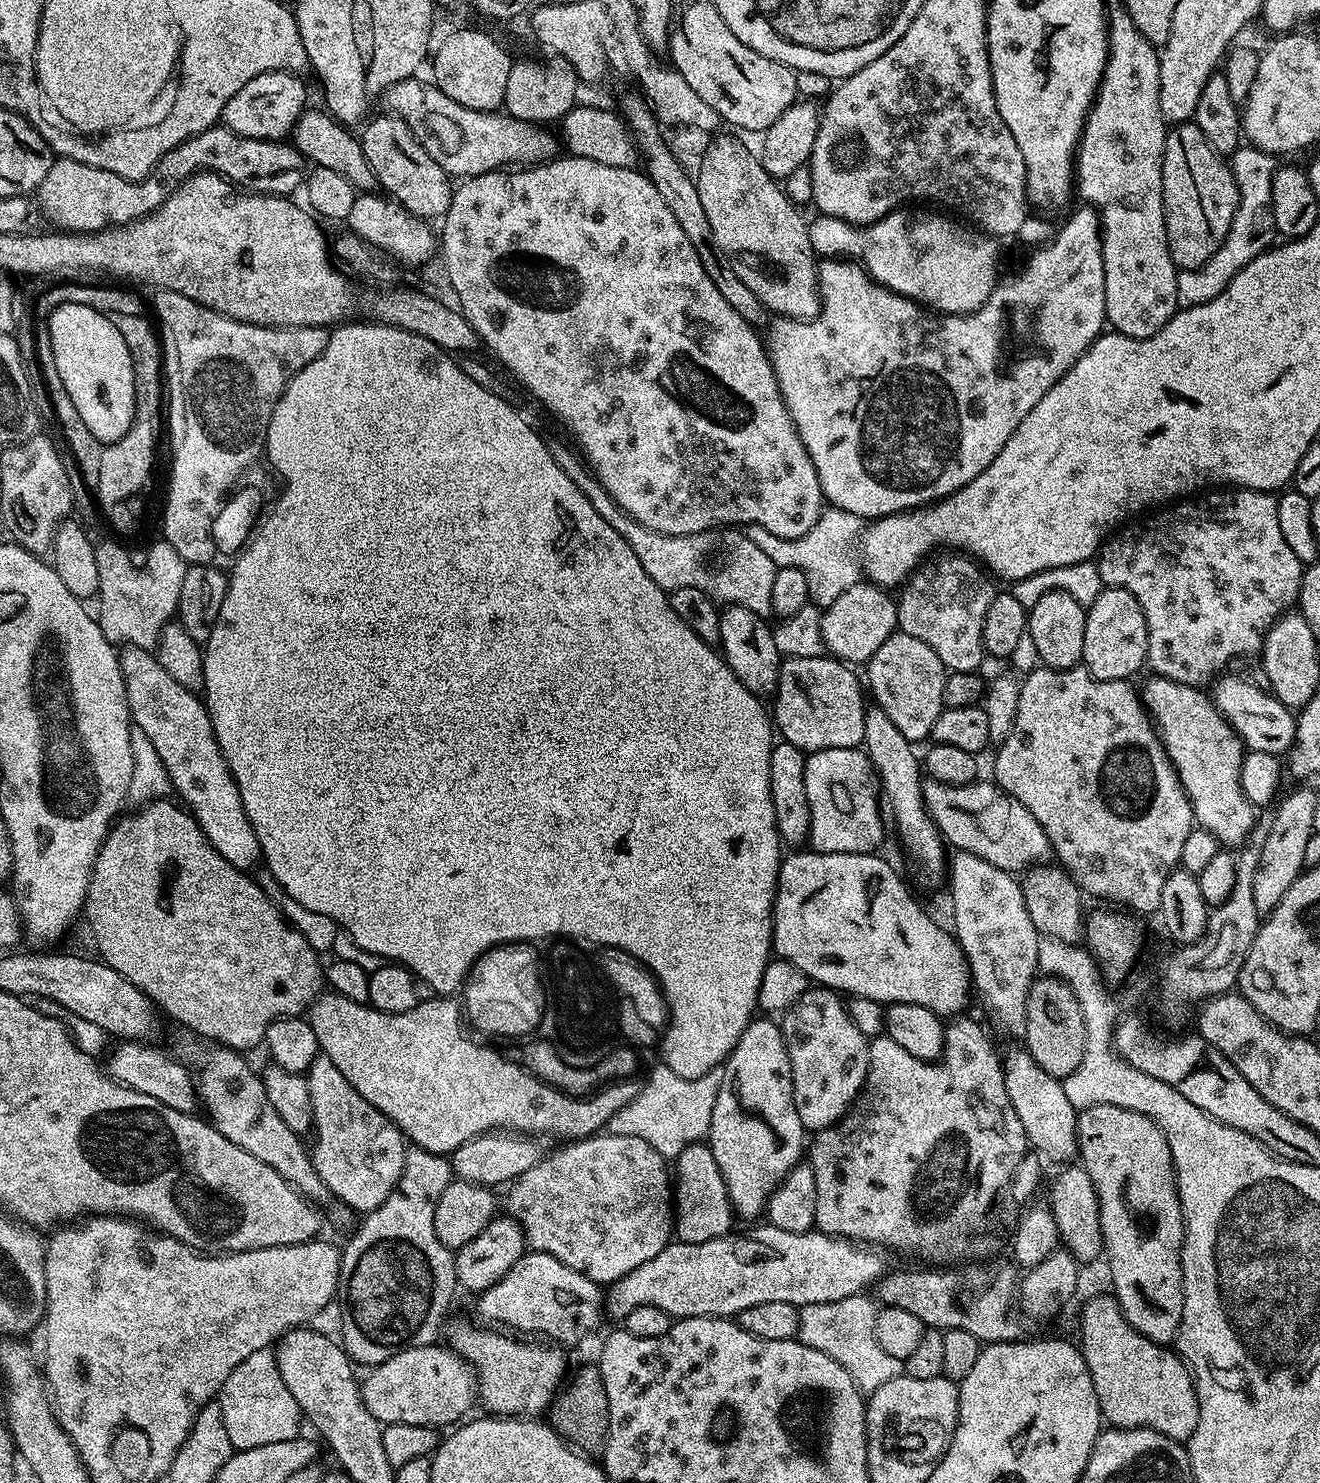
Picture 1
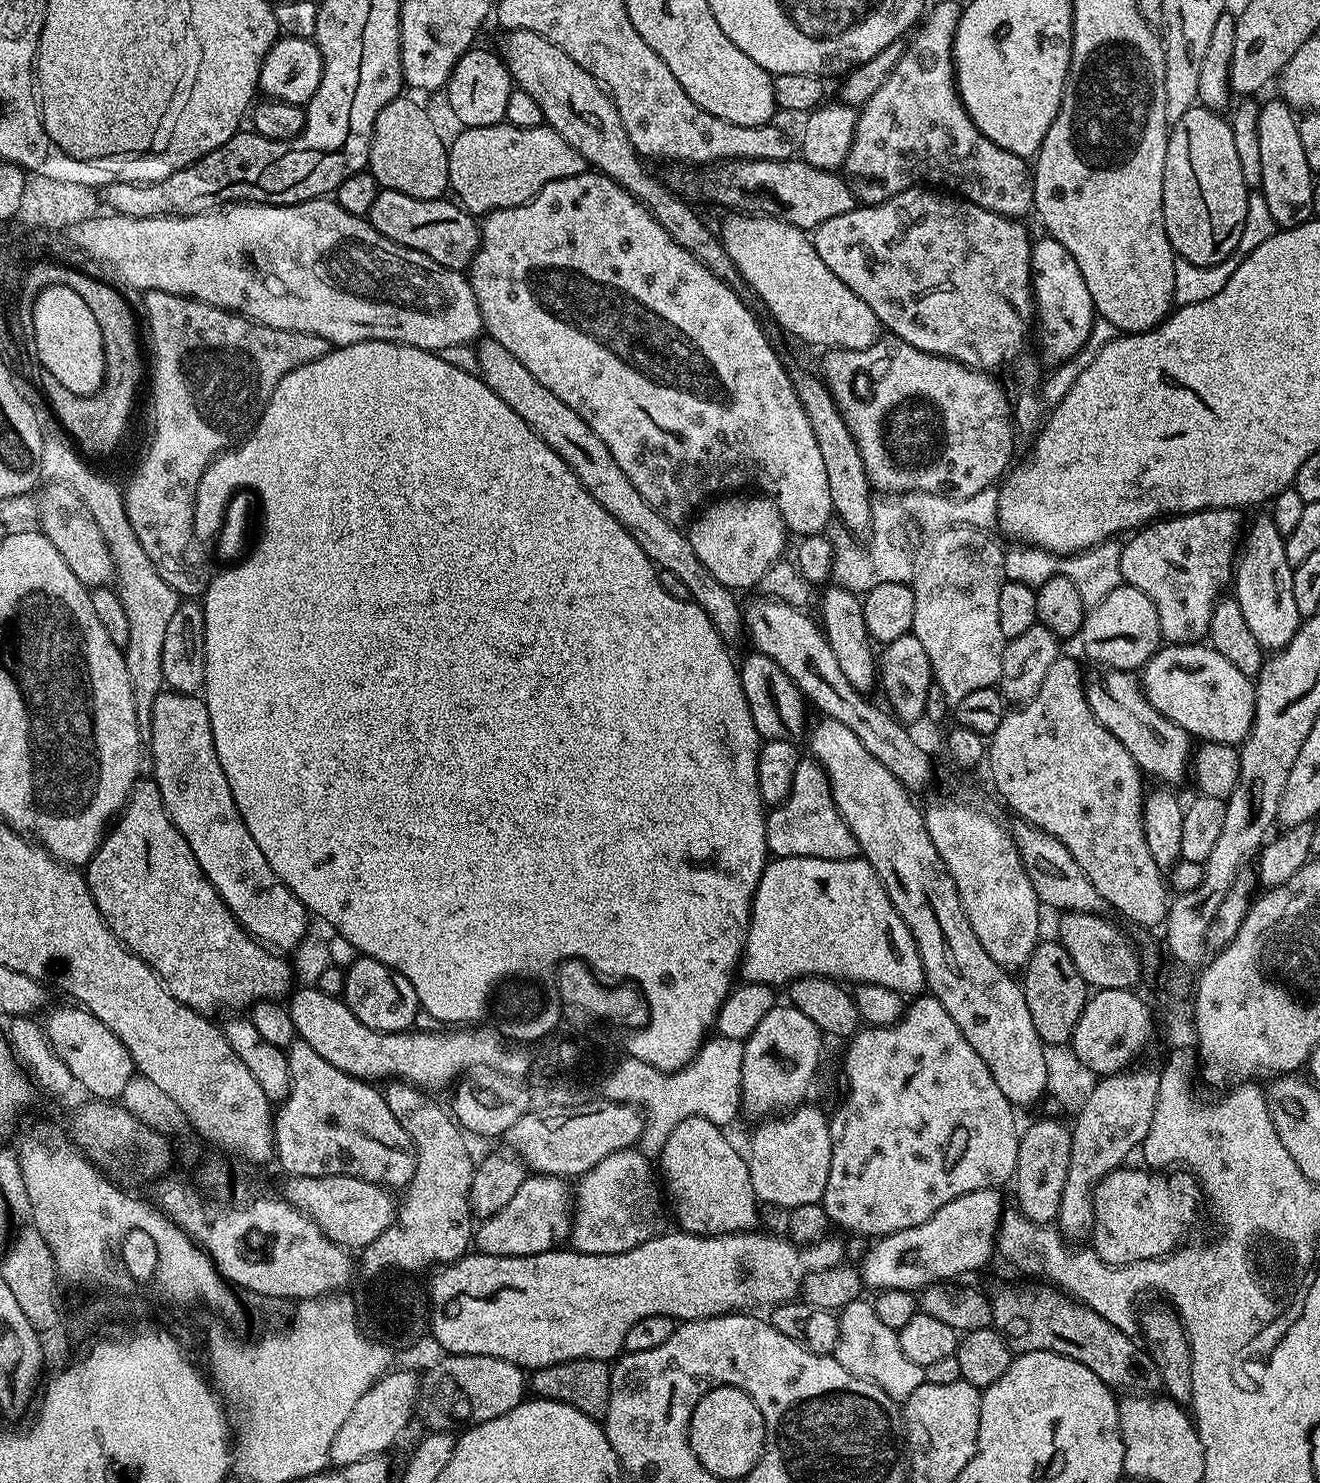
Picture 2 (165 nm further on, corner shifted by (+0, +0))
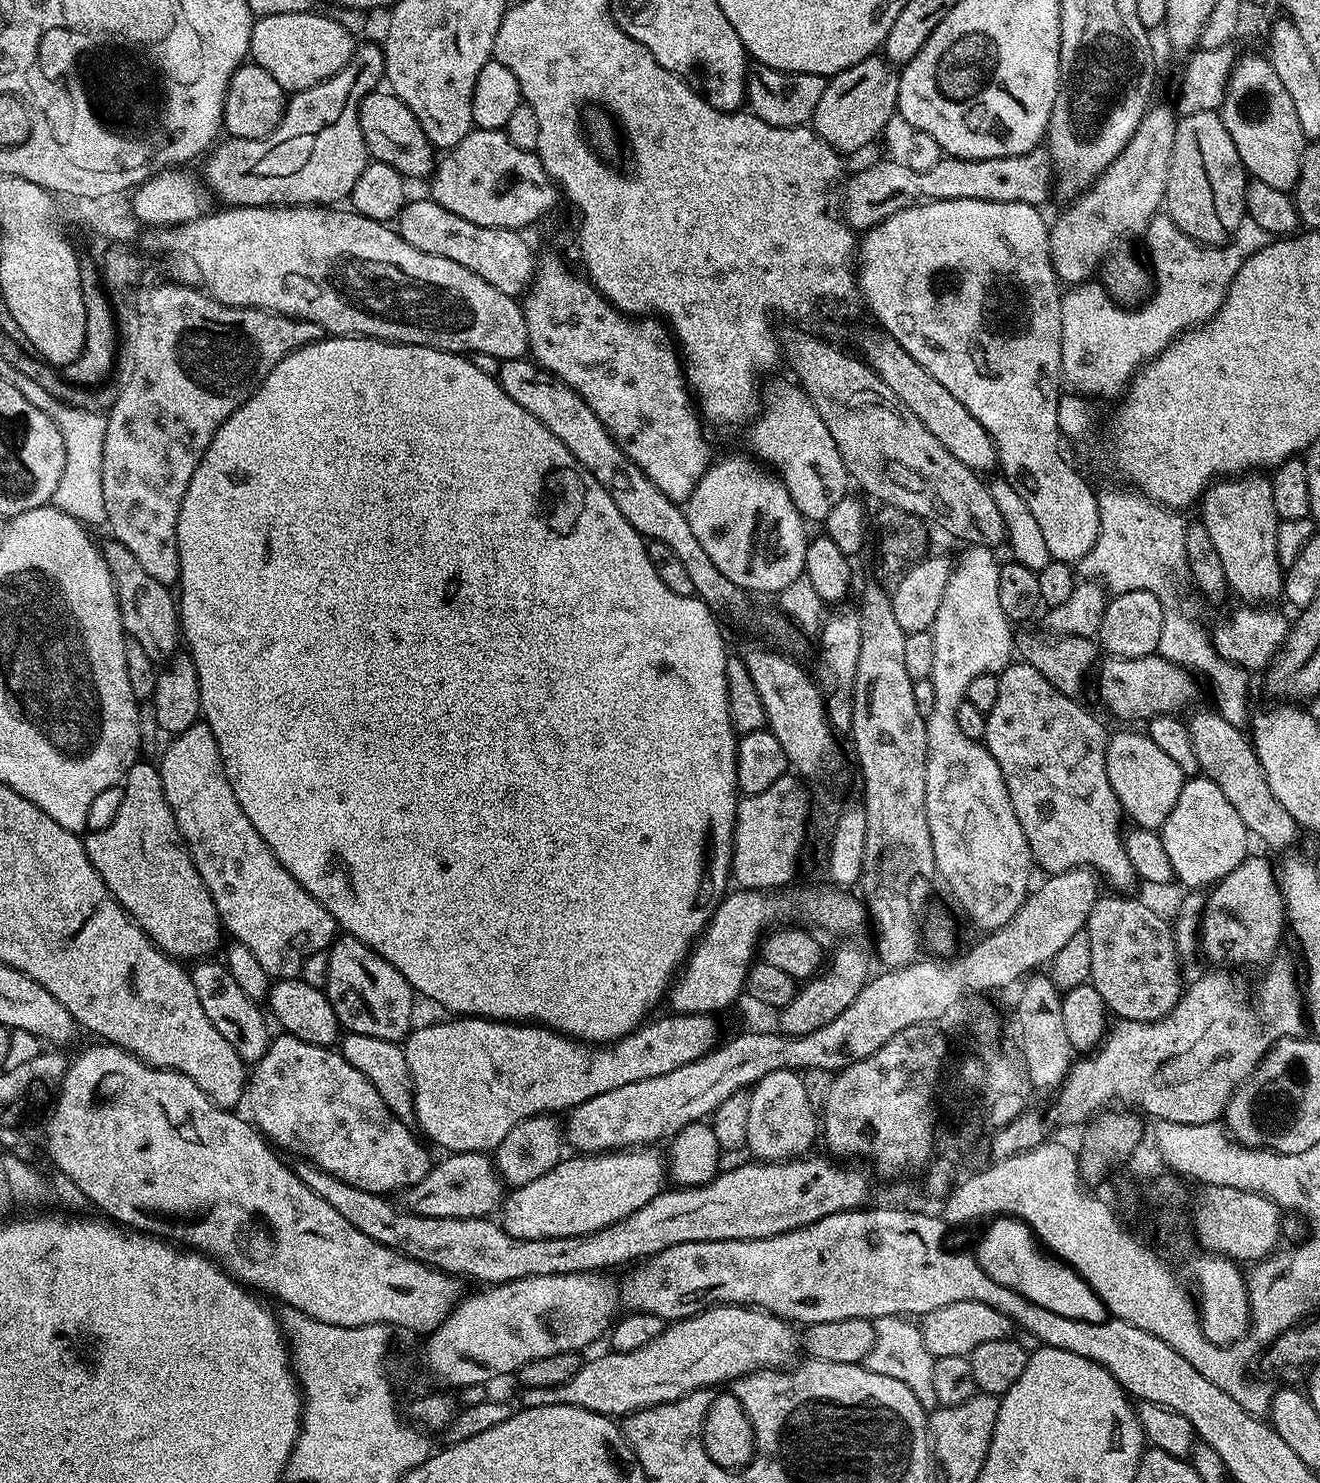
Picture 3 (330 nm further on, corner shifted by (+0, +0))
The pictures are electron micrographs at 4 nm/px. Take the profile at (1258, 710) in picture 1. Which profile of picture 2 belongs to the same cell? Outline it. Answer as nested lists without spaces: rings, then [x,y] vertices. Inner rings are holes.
[[[1207,643],[1161,647],[1144,664],[1142,683],[1150,706],[1197,741],[1239,746],[1252,728],[1256,701],[1253,677],[1242,674],[1238,666]]]

